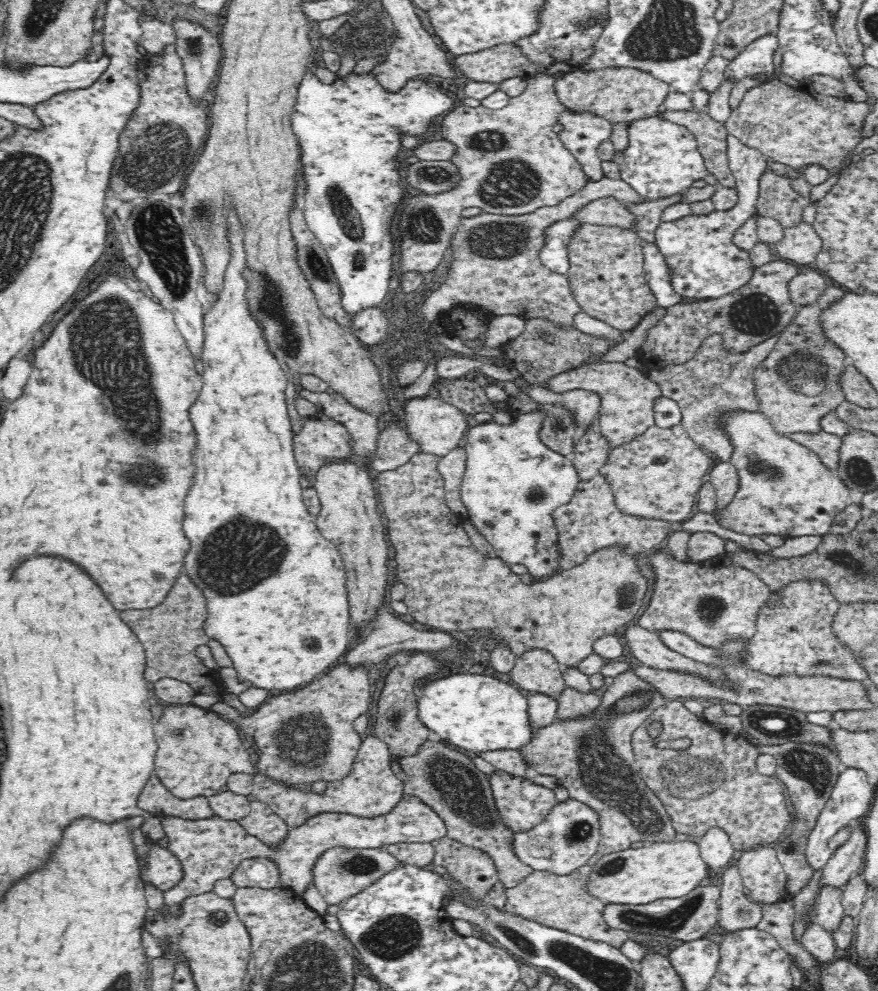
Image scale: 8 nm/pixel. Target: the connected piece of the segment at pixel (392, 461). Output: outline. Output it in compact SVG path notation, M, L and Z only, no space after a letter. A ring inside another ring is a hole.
M395 417L390 424L381 428L374 454L367 461L373 475L394 470L418 453L418 443L414 443L399 425Z

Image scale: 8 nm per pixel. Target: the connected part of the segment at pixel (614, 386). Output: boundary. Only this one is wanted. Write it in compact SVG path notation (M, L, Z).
M622 362L590 363L562 374L550 376L543 386L554 393L563 393L574 389L589 390L600 396L600 410L597 427L602 438L608 443L608 454L625 445L633 438L648 432L655 425L653 406L660 397L658 384L642 375L638 368L632 368Z

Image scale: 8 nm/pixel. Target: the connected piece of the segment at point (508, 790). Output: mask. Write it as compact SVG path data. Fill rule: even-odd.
M495 770L488 776L492 797L494 797L494 806L498 809L498 815L502 817L504 826L514 831L514 834L529 831L537 824L540 824L546 818L546 814L550 812L550 808L554 804L558 804L554 789L534 783L531 780L531 774L527 777L518 777Z

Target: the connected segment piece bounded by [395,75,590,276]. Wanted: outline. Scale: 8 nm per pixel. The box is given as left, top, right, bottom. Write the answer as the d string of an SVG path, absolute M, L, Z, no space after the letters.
M536 75L529 80L529 85L525 88L523 93L511 98L508 104L504 108L498 110L488 109L482 105L470 108L466 105L460 105L452 110L450 110L446 116L444 116L442 122L440 123L440 136L442 139L450 142L455 146L455 154L452 159L448 162L454 164L454 167L458 167L459 182L454 186L454 189L442 192L439 194L428 195L420 194L419 196L406 197L406 200L402 199L400 202L400 210L398 210L398 226L396 226L396 240L399 240L400 246L400 261L399 269L402 276L406 276L406 273L422 273L424 274L432 272L440 262L442 262L442 257L444 252L450 247L450 240L454 232L459 228L461 220L462 210L470 207L476 207L481 209L483 213L496 214L500 216L515 216L534 213L538 208L543 207L554 207L560 204L562 200L574 195L576 192L580 192L584 186L590 182L587 175L583 172L582 166L578 163L578 160L562 145L562 141L558 138L558 133L552 131L552 125L557 122L557 117L565 106L560 103L560 99L556 96L556 91L554 91L554 82L556 82L556 77L546 77L546 75Z

